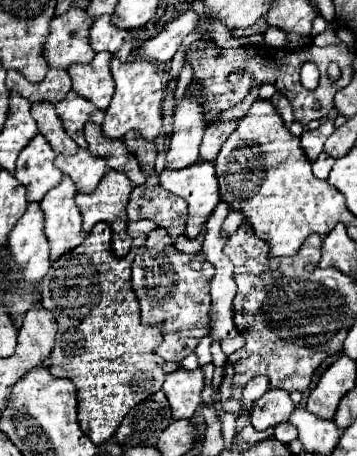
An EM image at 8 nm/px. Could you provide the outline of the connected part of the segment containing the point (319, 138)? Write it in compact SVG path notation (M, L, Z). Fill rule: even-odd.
M327 119L325 123L321 123L317 129L305 129L301 135L301 147L305 149L305 155L315 161L319 157L319 153L323 151L323 143L327 141L327 137L335 131L333 119Z

